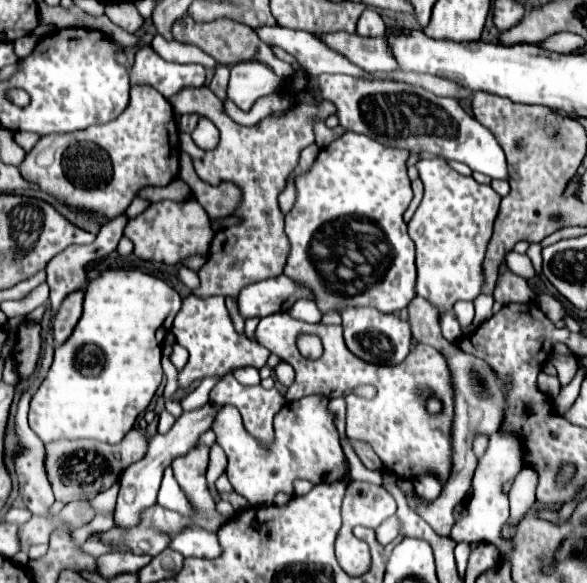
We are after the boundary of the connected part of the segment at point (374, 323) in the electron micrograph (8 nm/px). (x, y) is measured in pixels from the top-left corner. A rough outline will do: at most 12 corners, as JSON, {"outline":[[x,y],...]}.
{"outline":[[378,310],[342,314],[346,348],[364,362],[400,364],[410,324]]}

